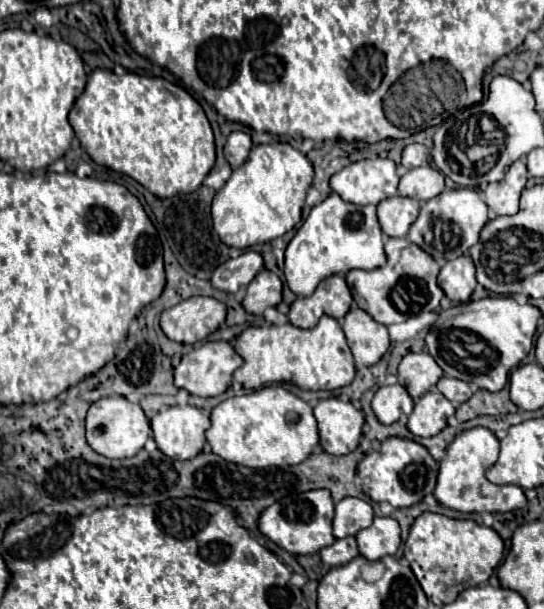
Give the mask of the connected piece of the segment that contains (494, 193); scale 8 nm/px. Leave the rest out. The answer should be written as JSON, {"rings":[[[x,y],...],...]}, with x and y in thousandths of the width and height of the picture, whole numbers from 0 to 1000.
{"rings":[[[949,263],[919,299],[893,305],[890,328],[897,335],[897,365],[915,358],[919,353],[914,351],[941,355],[952,348],[952,328],[956,328],[956,315],[967,305],[967,296],[971,296],[967,269],[963,269],[963,263]]]}

